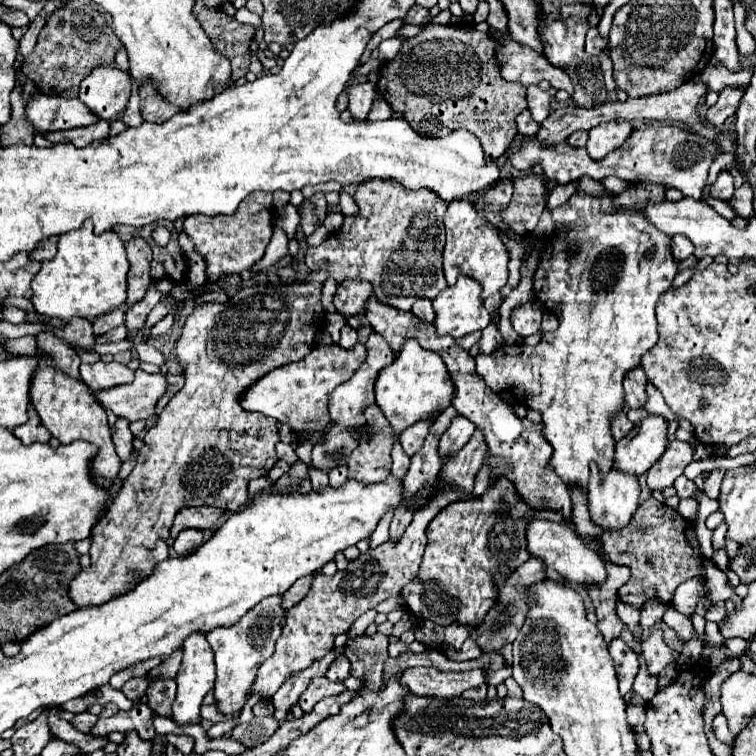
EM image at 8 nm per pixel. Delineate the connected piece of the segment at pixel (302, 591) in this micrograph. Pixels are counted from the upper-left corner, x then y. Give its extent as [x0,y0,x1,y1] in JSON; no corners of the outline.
[285,571,321,609]

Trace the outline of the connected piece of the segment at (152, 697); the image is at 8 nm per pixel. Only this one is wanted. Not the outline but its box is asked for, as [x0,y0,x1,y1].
[147,679,177,719]

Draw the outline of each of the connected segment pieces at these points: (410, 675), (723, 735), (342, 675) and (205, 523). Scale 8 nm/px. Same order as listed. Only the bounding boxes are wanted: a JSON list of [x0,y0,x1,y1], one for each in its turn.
[[401,667,487,699],[711,713,735,745],[327,657,351,681],[171,507,225,537]]

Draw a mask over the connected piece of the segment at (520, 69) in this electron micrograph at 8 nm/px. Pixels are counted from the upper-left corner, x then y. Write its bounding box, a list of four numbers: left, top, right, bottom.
[497,37,573,95]

